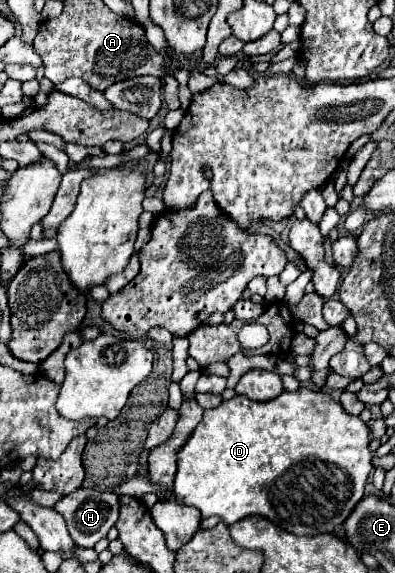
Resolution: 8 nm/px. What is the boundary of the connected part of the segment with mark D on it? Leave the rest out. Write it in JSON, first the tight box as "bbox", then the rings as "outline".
{"bbox":[176,386,372,536],"outline":[[[302,386],[296,392],[284,390],[268,402],[234,396],[218,408],[204,410],[204,418],[178,452],[176,502],[198,508],[202,518],[220,516],[228,526],[246,516],[264,516],[296,536],[332,534],[364,498],[364,484],[372,470],[368,444],[370,428],[366,422],[360,416],[346,414],[328,392],[314,392]]]}

